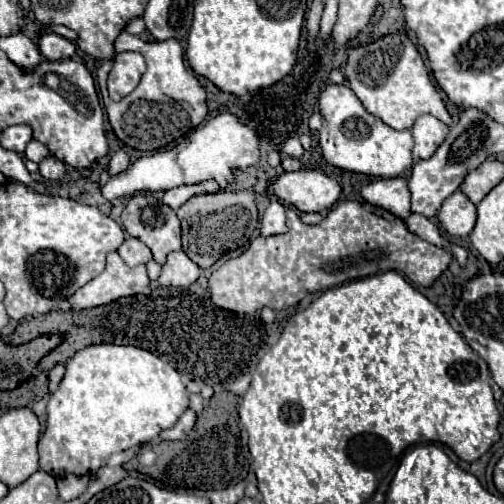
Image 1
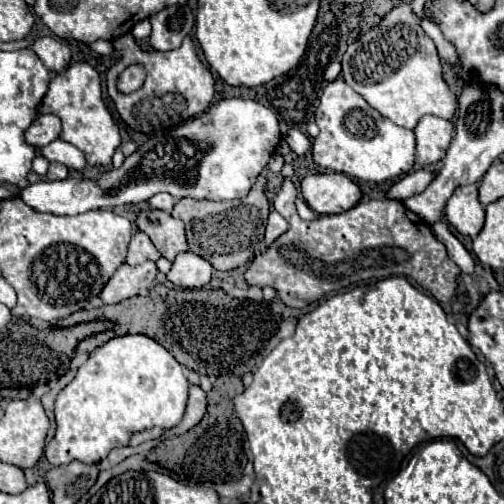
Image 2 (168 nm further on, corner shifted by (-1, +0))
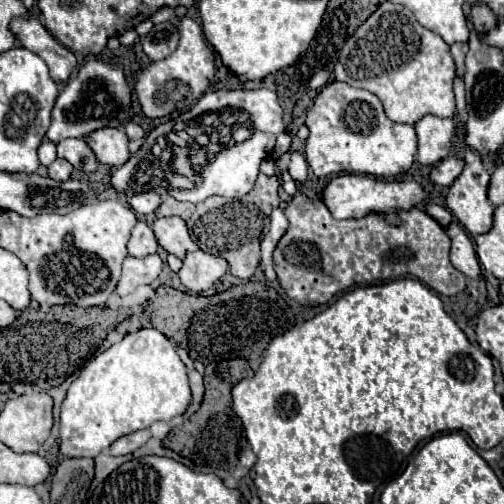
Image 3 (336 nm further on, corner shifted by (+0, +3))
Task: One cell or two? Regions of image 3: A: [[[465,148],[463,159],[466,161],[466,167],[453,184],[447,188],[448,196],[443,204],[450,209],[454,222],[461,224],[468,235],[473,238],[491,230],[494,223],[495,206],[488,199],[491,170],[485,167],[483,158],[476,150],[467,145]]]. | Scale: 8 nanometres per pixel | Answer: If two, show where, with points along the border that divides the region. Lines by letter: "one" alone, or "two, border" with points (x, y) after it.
A: one

